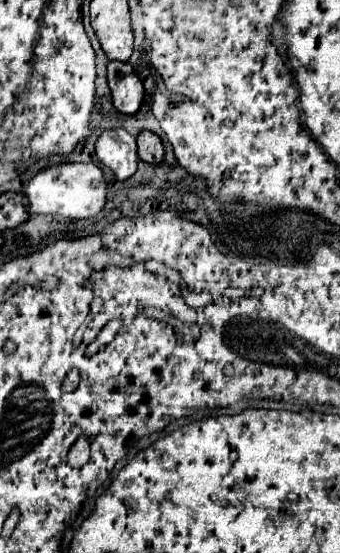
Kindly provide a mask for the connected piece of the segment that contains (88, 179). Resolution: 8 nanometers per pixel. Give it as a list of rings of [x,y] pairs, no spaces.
[[[63,163],[47,167],[37,173],[29,183],[25,183],[23,191],[29,199],[31,213],[55,213],[61,217],[69,217],[73,221],[95,217],[107,203],[107,181],[103,169],[97,163]]]

